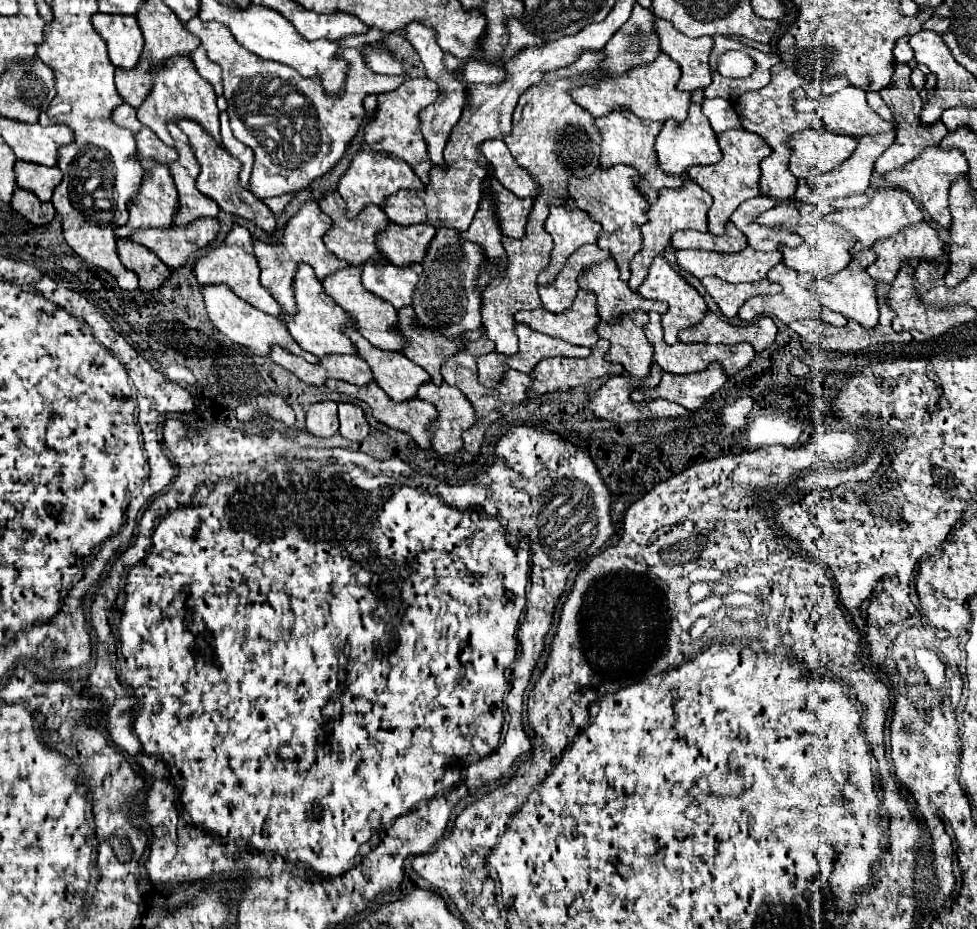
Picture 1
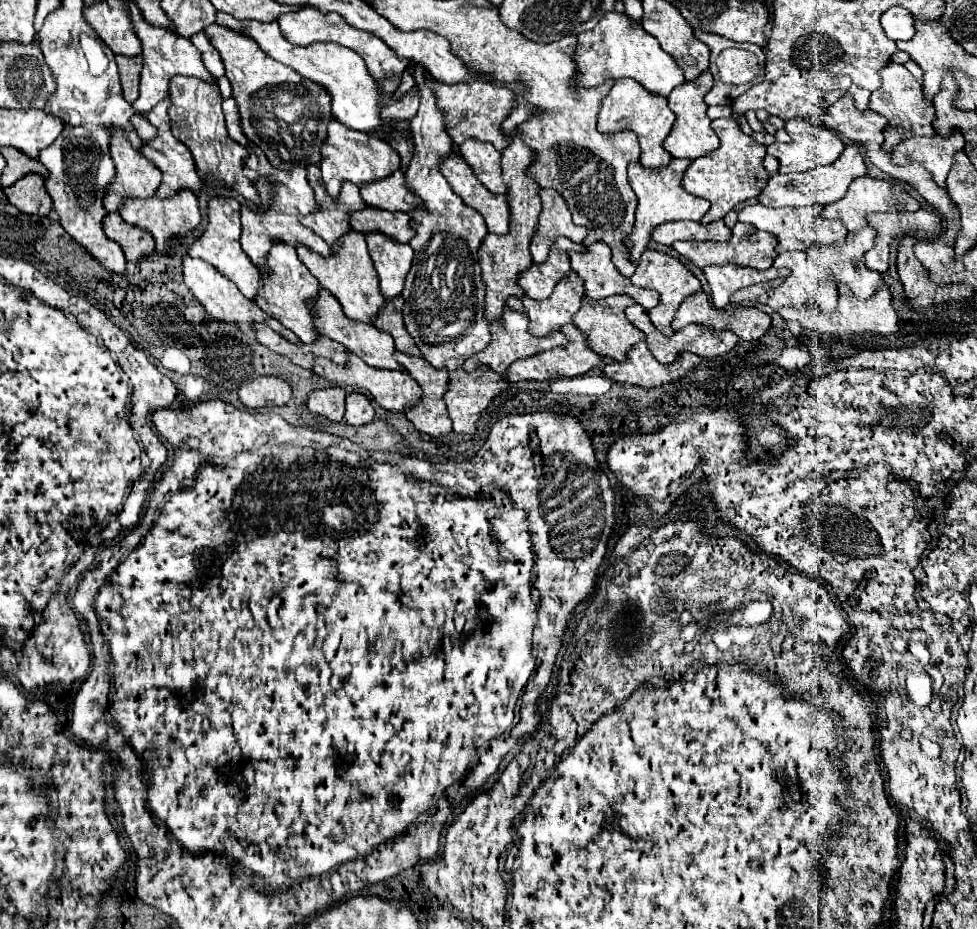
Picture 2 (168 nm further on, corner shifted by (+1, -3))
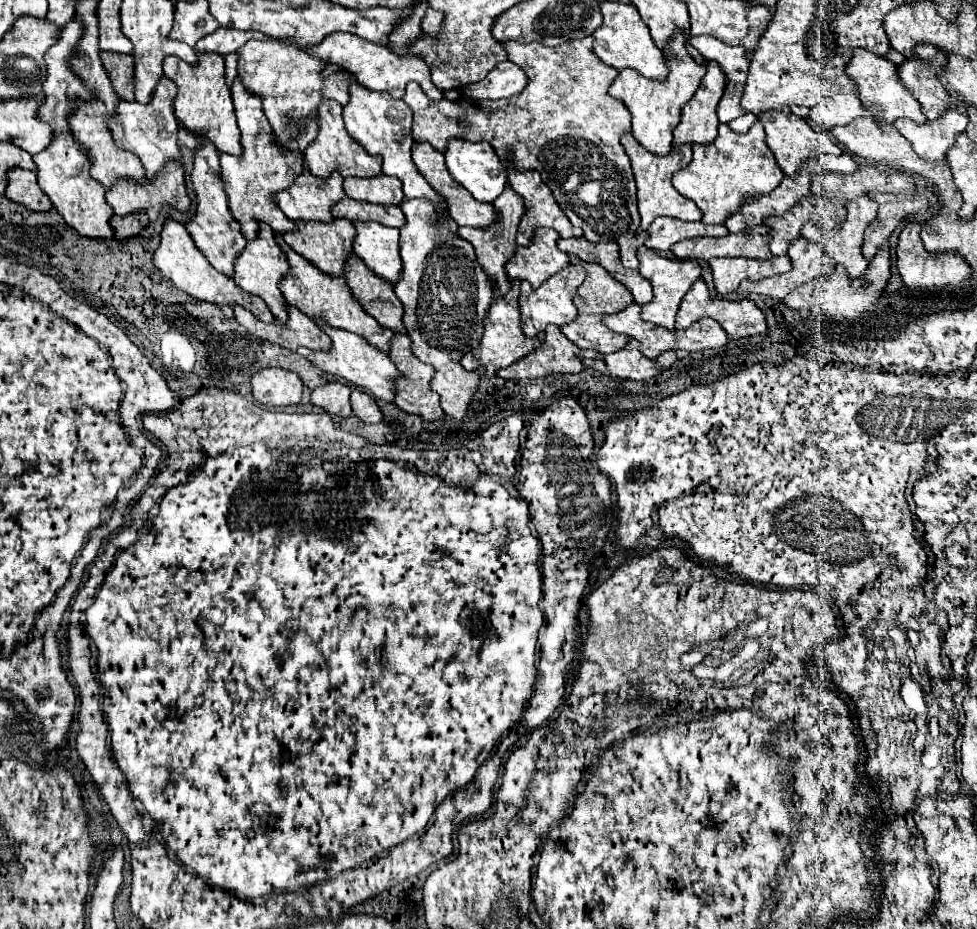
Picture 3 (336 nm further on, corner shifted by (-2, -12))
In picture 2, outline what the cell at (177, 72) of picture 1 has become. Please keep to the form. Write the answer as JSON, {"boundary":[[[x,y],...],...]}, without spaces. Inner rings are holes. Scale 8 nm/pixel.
{"boundary":[[[128,4],[128,8],[130,8],[132,20],[134,20],[134,30],[136,30],[138,38],[142,40],[142,56],[144,56],[144,68],[142,68],[142,78],[140,78],[140,96],[134,102],[134,110],[140,112],[140,116],[150,112],[160,100],[168,98],[168,84],[174,76],[194,76],[204,82],[214,80],[214,76],[210,76],[210,72],[202,64],[200,50],[194,48],[194,44],[190,44],[188,38],[182,38],[166,28],[154,28],[154,26],[146,24],[142,20],[136,4]]]}

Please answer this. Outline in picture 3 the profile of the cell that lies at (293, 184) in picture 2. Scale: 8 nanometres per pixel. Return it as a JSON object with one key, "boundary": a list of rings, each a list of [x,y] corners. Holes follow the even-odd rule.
{"boundary":[[[239,77],[233,79],[233,105],[235,105],[235,115],[237,115],[237,125],[241,129],[241,145],[243,153],[239,157],[225,155],[221,153],[221,179],[223,187],[227,193],[227,203],[231,209],[233,219],[241,225],[241,233],[245,239],[255,239],[257,233],[257,221],[267,223],[273,231],[283,233],[287,229],[295,229],[291,221],[283,215],[279,205],[271,199],[273,193],[279,189],[287,189],[293,179],[301,173],[303,169],[303,157],[299,151],[287,151],[277,147],[275,143],[275,133],[263,113],[263,101],[259,95],[247,91],[241,83]]]}

